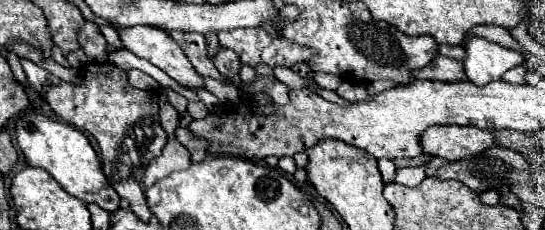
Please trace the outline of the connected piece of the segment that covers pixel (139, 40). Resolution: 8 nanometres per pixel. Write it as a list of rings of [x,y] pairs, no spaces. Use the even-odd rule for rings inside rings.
[[[127,27],[119,35],[125,49],[165,71],[181,87],[205,87],[203,77],[193,69],[183,49],[173,41],[173,37],[167,31],[157,27]]]

